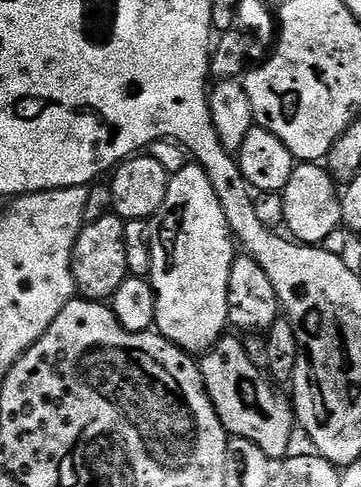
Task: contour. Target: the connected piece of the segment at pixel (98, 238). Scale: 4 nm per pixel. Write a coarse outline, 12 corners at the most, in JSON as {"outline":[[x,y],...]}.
{"outline":[[111,212],[72,246],[72,284],[107,303],[130,276],[125,223]]}

